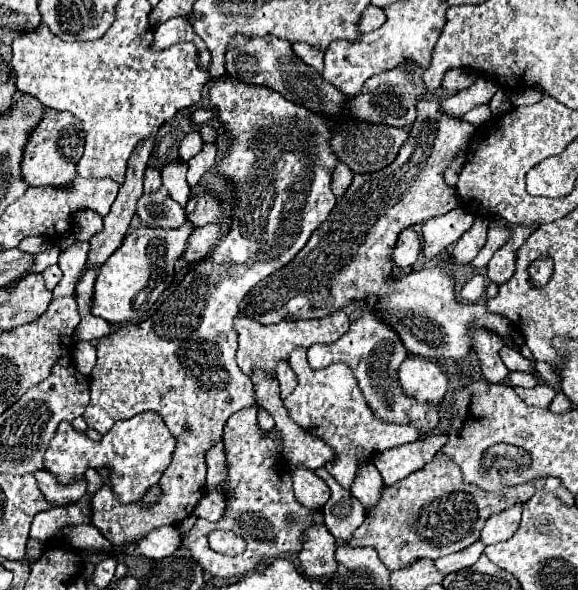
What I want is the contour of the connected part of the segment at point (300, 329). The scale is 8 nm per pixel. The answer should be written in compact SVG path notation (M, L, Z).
M241 311L235 317L235 331L239 335L239 349L237 349L237 365L241 367L241 371L245 375L253 375L253 369L265 369L267 373L275 375L277 365L281 361L289 363L289 353L293 353L295 349L309 349L315 343L333 343L337 341L345 331L349 329L349 317L345 315L345 311L337 311L337 313L329 313L329 317L323 319L285 319L277 325L261 325L259 321L253 321L253 317L245 315L245 311Z

